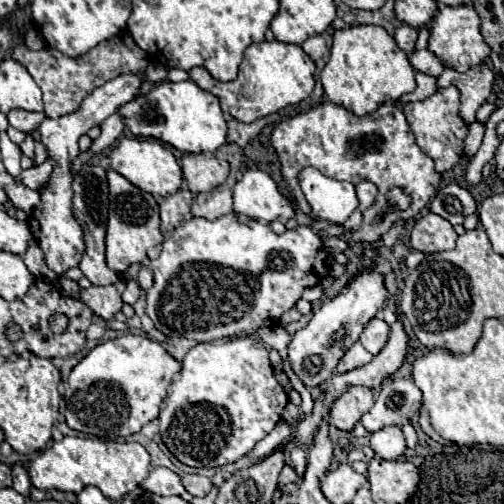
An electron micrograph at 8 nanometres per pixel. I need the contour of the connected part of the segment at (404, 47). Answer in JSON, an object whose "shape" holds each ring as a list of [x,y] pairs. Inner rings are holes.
{"shape":[[[406,24],[400,26],[400,28],[396,28],[396,32],[394,32],[394,40],[396,40],[398,48],[400,48],[402,52],[406,52],[406,54],[414,52],[416,36],[418,36],[418,30],[414,30],[414,28],[406,26]]]}

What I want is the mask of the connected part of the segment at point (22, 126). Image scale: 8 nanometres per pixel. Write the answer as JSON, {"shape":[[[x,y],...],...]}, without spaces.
{"shape":[[[10,110],[6,116],[8,116],[10,126],[22,132],[34,132],[46,118],[44,112],[28,112],[28,110]]]}

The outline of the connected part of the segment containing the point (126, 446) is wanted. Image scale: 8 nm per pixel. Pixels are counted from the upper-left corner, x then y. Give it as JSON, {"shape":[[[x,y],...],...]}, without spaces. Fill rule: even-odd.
{"shape":[[[64,436],[60,442],[50,444],[30,462],[28,474],[32,486],[38,490],[64,490],[82,492],[86,486],[96,486],[110,500],[120,500],[130,494],[150,472],[150,456],[138,442],[102,442],[98,438]]]}

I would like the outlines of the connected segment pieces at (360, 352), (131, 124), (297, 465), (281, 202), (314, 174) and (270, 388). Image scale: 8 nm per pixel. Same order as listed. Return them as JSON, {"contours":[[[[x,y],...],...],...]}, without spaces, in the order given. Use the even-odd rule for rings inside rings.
{"contours":[[[[356,342],[356,344],[340,358],[340,364],[338,364],[336,372],[338,372],[338,374],[350,372],[350,370],[354,370],[354,368],[360,368],[360,366],[368,364],[372,358],[374,358],[374,356],[372,356],[360,342]]],[[[192,80],[160,82],[150,94],[124,104],[118,112],[134,136],[162,140],[180,152],[216,152],[226,142],[226,120],[222,116],[218,98],[198,88]]],[[[292,446],[290,448],[290,462],[292,462],[298,478],[302,478],[304,470],[306,470],[306,450],[302,446]]],[[[246,170],[242,180],[236,182],[234,212],[268,223],[277,220],[286,224],[294,218],[292,202],[262,170]]],[[[304,168],[298,176],[302,192],[312,206],[312,214],[334,224],[344,224],[358,208],[358,198],[350,182],[324,176],[316,168]]],[[[246,336],[226,342],[202,342],[192,346],[184,356],[178,380],[172,380],[164,402],[166,404],[162,406],[158,420],[160,436],[166,448],[186,466],[214,468],[236,462],[238,458],[246,456],[256,446],[256,442],[268,436],[280,422],[288,396],[282,392],[272,374],[268,350],[252,336]]]]}

